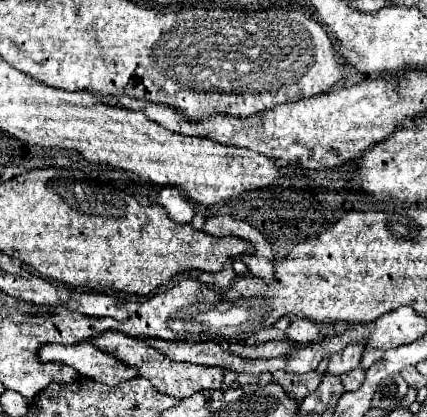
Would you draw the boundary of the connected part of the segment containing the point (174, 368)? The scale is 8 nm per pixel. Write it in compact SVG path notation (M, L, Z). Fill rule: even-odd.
M102 332L102 336L98 336L98 340L90 340L96 348L102 348L102 352L106 350L106 354L112 354L114 358L122 360L126 366L134 368L138 372L138 376L148 378L154 388L158 388L158 392L166 394L166 396L174 396L174 398L188 398L194 392L202 392L202 390L214 390L214 388L222 388L222 376L224 370L220 368L208 368L208 366L196 366L196 364L186 364L186 362L174 362L166 356L162 356L158 350L142 344L140 340L134 340L122 332Z

